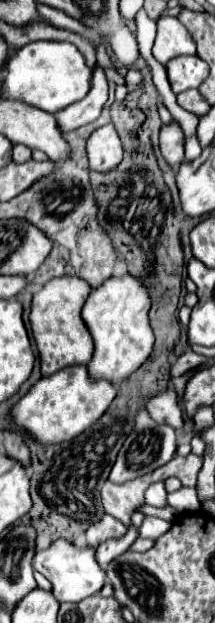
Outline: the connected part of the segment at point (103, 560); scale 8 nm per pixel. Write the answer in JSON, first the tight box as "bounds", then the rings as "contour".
{"bounds":[96,528,138,568],"contour":[[[130,528],[130,530],[126,532],[124,538],[108,540],[108,542],[100,544],[100,546],[96,548],[96,562],[98,562],[98,566],[100,566],[100,568],[106,568],[106,566],[116,558],[116,556],[120,556],[122,552],[126,552],[128,546],[134,542],[136,532],[138,532],[136,528]]]}

